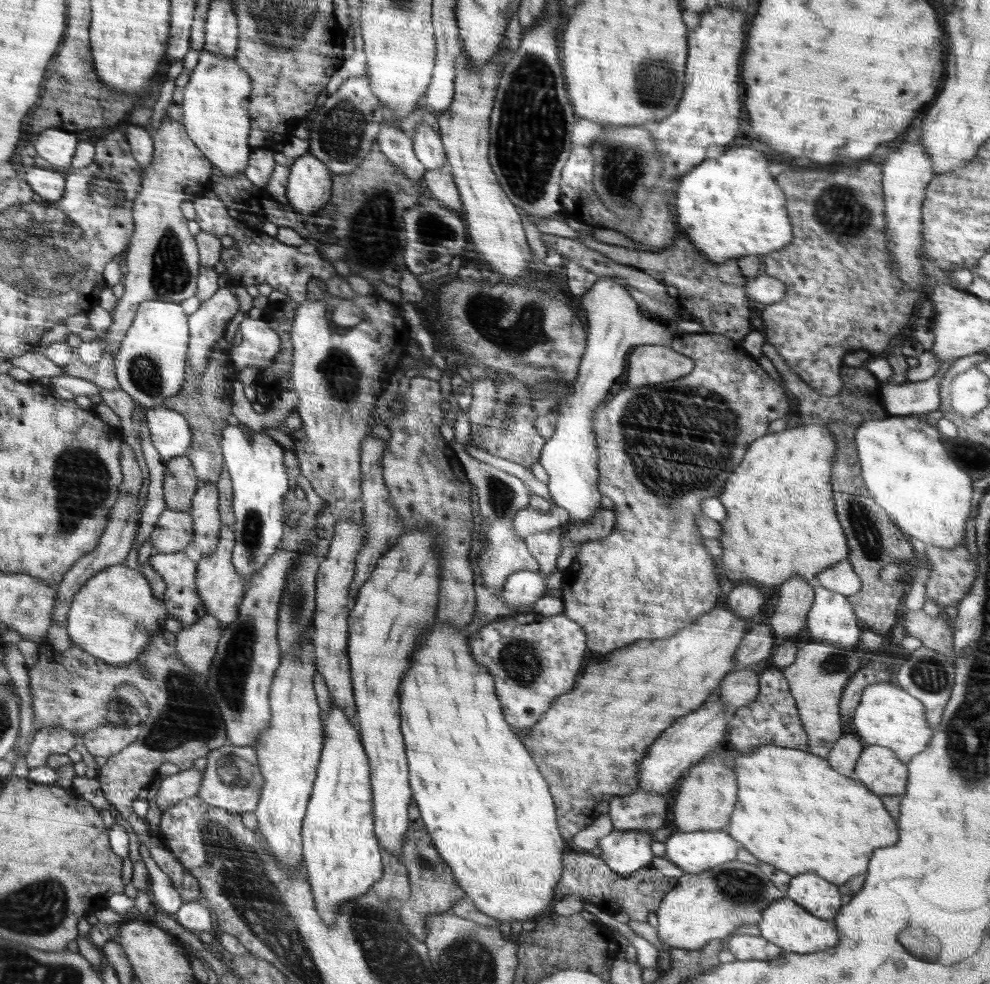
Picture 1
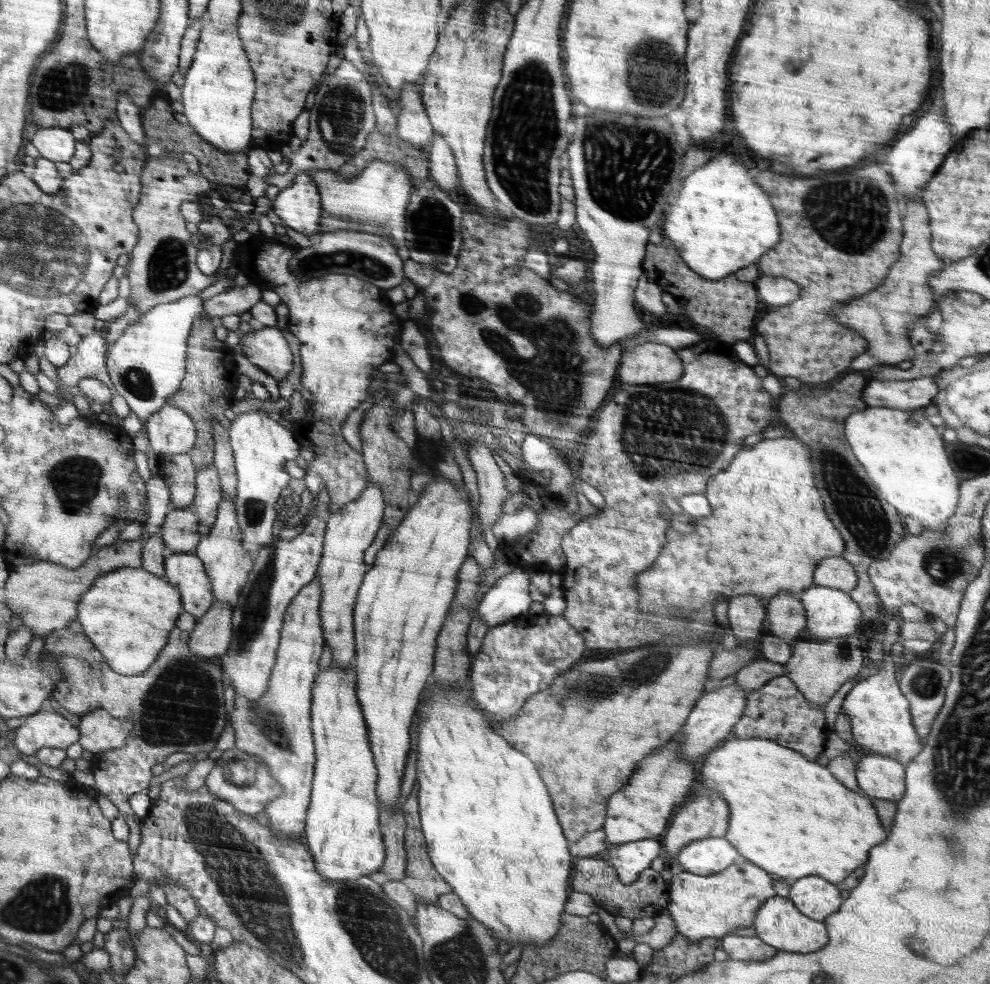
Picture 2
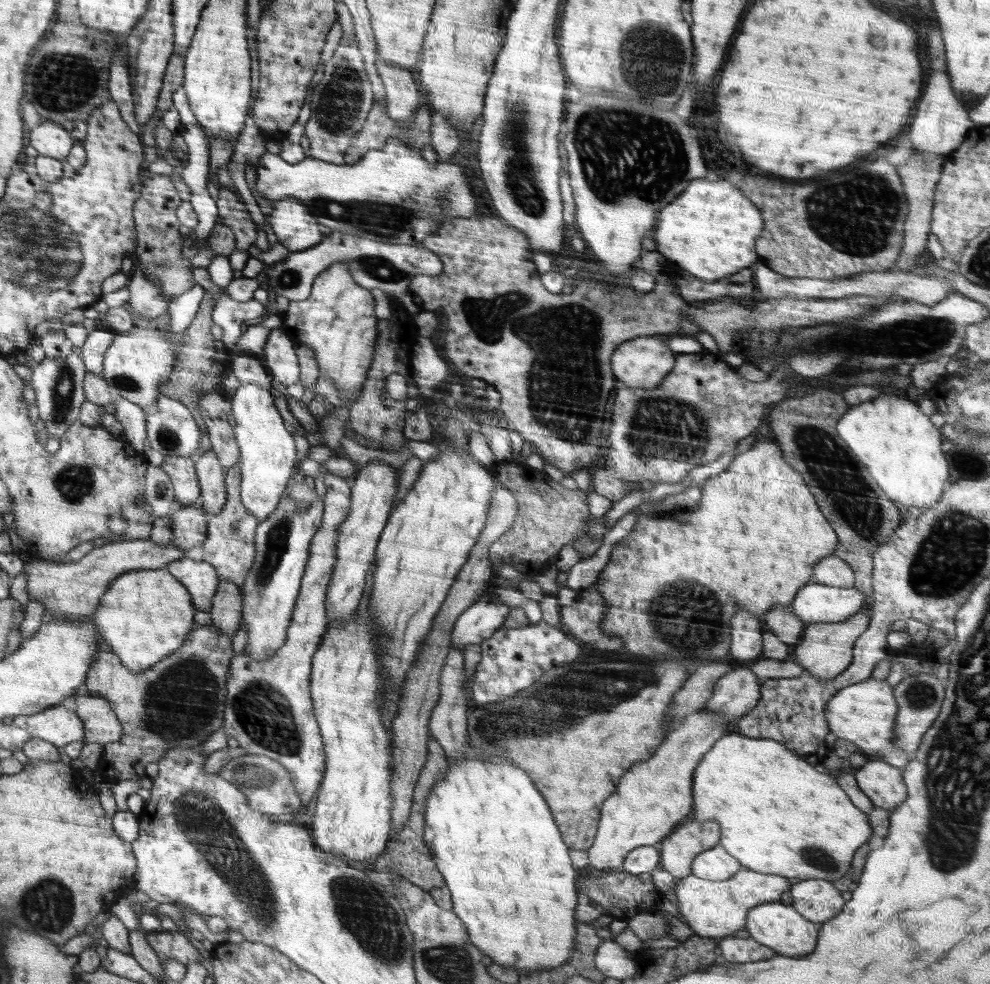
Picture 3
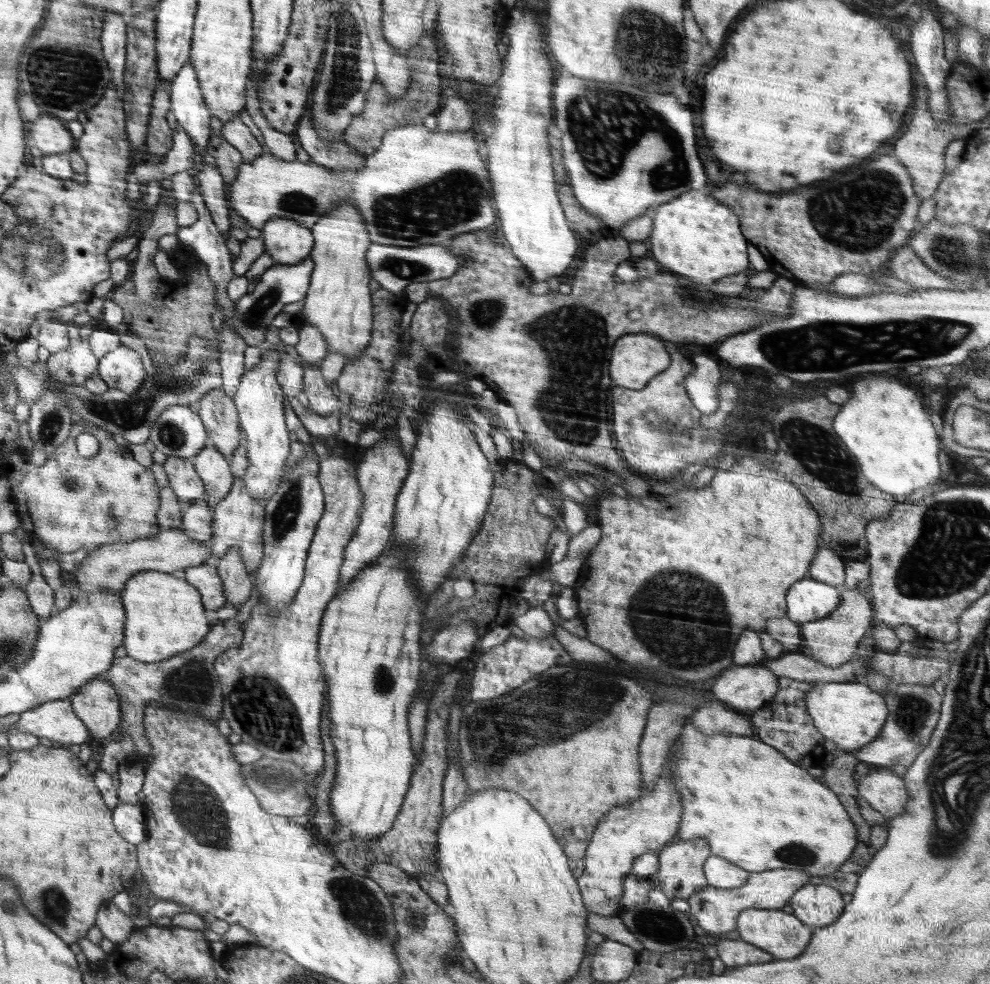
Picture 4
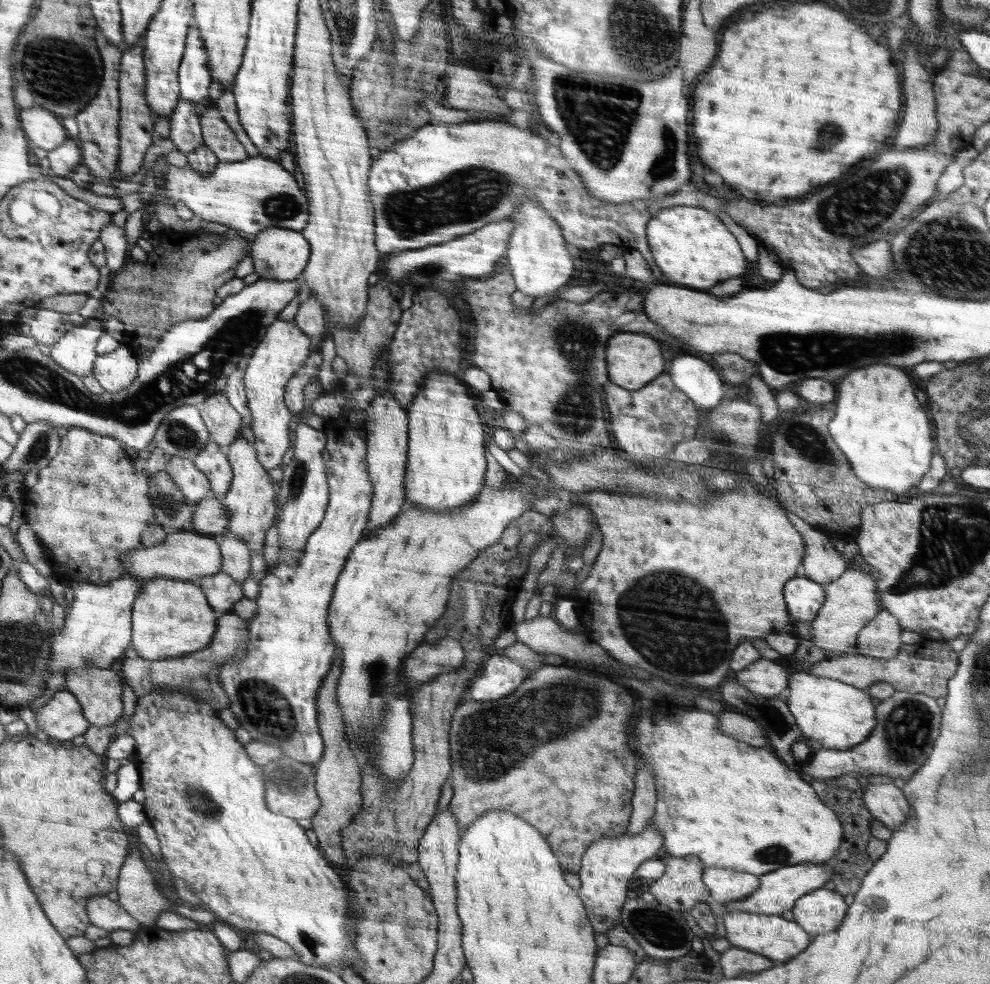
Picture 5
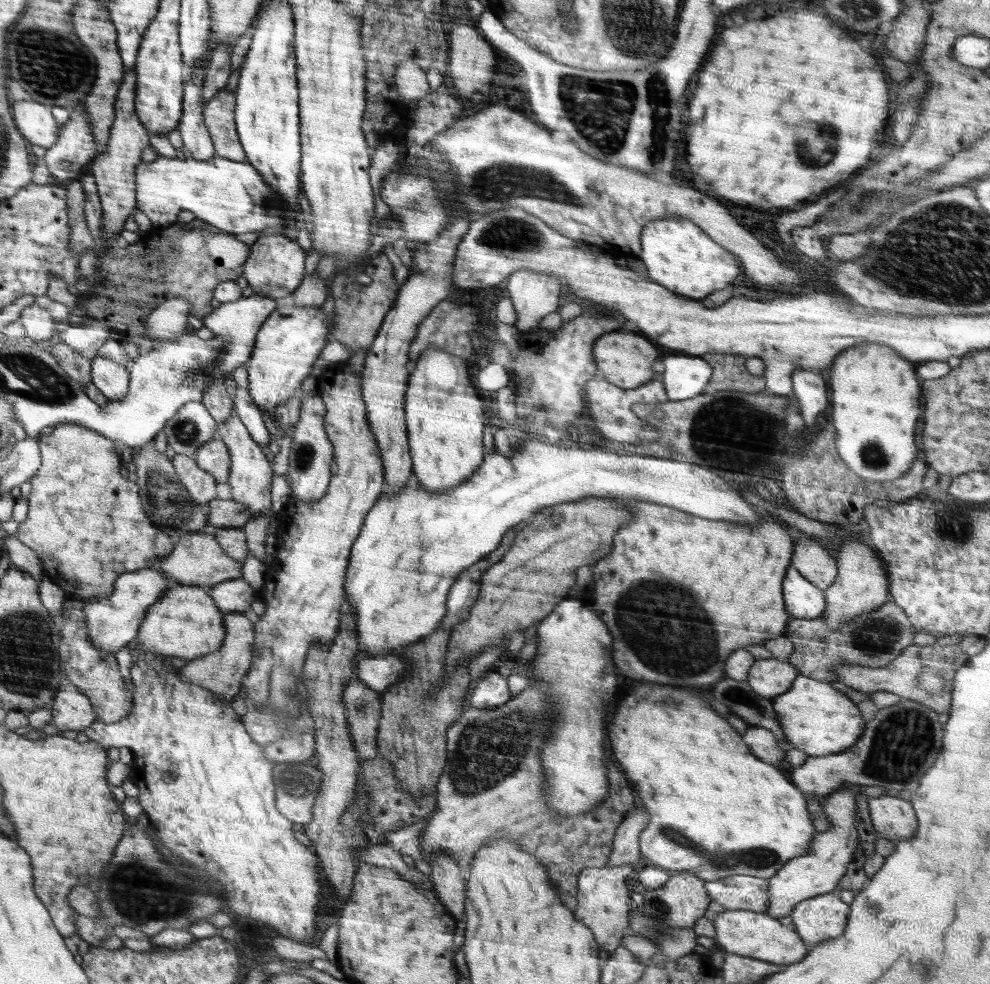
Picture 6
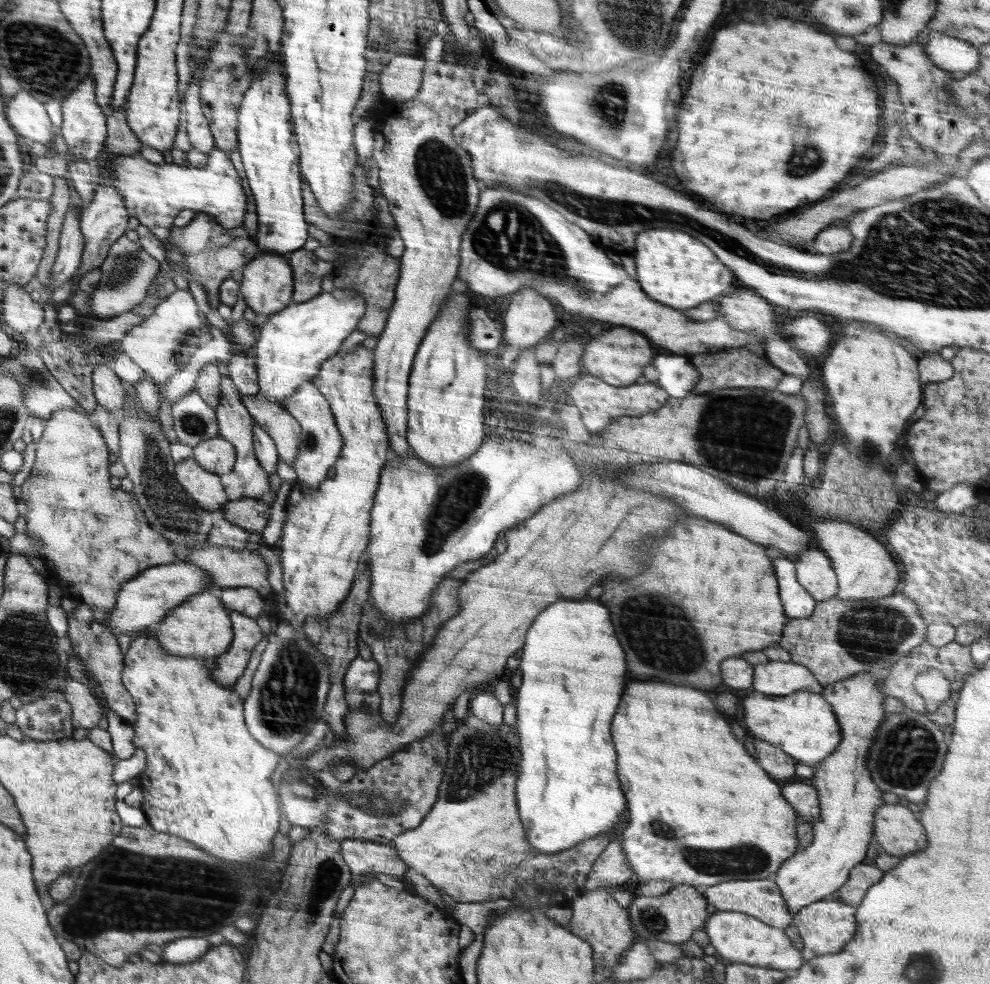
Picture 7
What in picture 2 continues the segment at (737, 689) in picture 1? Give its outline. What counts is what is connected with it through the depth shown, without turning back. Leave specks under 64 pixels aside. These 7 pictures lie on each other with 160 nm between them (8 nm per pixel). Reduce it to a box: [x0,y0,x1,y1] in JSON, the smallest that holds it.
[735,661,787,693]

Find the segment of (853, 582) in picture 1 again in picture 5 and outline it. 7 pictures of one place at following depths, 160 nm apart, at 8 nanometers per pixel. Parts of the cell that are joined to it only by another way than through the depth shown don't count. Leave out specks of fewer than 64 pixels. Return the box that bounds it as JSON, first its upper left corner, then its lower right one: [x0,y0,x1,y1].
[788,513,851,586]

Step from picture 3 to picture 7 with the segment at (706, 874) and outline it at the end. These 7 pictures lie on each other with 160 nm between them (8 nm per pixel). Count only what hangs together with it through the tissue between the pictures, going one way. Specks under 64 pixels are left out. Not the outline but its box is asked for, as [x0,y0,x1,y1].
[703,880,793,930]

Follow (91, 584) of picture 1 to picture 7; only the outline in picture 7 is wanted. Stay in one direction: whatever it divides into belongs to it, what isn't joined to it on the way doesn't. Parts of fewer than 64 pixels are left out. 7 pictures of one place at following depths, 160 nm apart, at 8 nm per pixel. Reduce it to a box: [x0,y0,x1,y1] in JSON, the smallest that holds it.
[156,590,233,658]

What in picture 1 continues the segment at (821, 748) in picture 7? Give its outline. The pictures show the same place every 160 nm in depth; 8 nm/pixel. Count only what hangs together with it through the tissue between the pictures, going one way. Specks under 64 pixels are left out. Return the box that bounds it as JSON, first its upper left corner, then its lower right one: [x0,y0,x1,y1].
[852,682,932,763]

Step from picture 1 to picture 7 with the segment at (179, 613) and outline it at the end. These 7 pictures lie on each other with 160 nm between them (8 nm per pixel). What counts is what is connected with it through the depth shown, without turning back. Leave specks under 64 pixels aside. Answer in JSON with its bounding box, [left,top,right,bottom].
[217,588,266,619]

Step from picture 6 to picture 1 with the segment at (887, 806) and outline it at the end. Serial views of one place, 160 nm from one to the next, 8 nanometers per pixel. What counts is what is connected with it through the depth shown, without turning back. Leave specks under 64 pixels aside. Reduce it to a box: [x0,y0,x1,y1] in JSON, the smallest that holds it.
[853,745,907,796]

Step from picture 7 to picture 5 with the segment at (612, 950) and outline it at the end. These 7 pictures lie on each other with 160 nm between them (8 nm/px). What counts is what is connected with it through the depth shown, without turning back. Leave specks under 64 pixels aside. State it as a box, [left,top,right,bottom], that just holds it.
[578,820,662,934]

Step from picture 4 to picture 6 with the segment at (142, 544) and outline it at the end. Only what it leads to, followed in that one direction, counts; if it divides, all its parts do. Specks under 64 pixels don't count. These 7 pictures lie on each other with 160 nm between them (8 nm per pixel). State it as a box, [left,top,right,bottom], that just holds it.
[157,532,243,589]

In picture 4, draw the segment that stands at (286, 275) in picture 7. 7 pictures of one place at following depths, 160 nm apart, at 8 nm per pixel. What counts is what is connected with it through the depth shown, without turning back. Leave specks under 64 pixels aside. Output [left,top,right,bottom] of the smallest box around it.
[262,218,314,266]

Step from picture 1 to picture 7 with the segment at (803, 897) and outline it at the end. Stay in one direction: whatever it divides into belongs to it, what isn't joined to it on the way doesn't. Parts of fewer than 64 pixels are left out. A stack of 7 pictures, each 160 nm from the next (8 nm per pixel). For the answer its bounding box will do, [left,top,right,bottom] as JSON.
[793,898,856,961]

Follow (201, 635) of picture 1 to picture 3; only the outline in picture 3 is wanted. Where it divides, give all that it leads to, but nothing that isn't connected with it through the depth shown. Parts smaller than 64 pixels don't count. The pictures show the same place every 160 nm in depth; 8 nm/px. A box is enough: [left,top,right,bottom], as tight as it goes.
[212,579,244,638]

